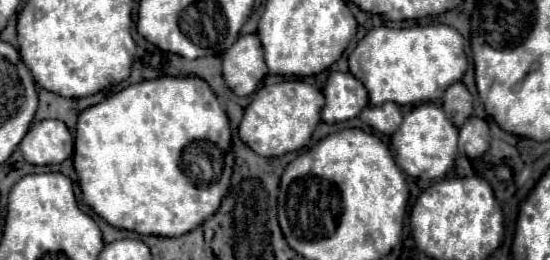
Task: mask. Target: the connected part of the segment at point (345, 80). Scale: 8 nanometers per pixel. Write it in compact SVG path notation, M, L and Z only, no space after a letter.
M330 73L324 85L326 105L322 109L322 121L340 123L356 117L368 105L368 93L362 81L352 73Z

